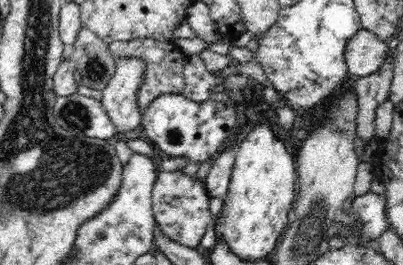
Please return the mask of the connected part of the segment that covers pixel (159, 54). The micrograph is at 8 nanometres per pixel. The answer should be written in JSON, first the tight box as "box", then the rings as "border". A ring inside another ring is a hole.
{"box":[110,38,186,112],"border":[[[145,38],[131,41],[115,41],[110,44],[113,51],[113,59],[117,57],[132,57],[139,56],[145,59],[147,63],[147,70],[145,70],[146,81],[139,92],[138,99],[139,108],[145,112],[147,106],[151,104],[155,98],[161,94],[182,94],[185,87],[184,80],[184,64],[186,53],[181,52],[179,47],[172,43],[172,41],[160,41],[153,38]]]}

